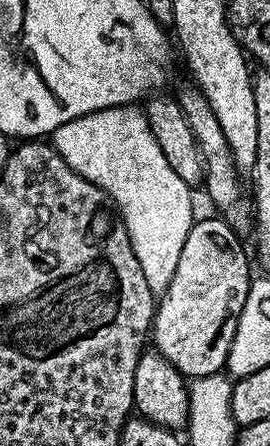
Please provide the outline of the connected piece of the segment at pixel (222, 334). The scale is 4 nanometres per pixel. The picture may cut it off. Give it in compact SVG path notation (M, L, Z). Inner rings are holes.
M212 216L203 217L200 221L198 218L192 224L189 235L185 235L185 245L181 247L180 258L177 259L177 271L173 271L169 287L158 298L149 334L154 352L160 353L187 379L208 377L226 366L229 347L237 331L237 319L241 315L241 307L245 307L245 295L249 295L253 280L253 272L247 266L247 253L243 250L244 242L223 218Z

